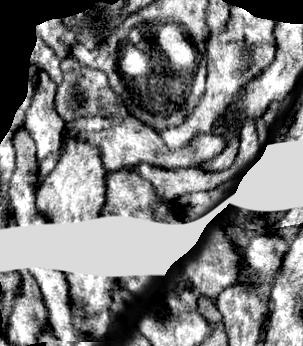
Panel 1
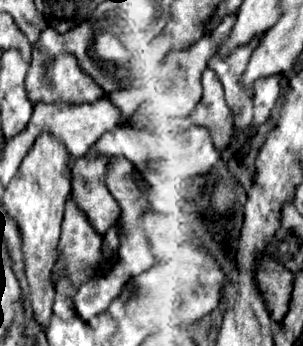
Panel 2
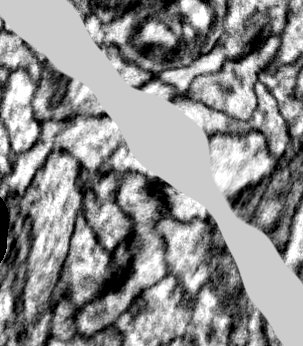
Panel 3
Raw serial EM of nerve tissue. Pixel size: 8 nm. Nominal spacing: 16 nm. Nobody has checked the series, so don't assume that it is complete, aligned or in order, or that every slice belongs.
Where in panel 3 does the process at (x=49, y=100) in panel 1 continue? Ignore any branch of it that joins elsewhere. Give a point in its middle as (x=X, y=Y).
(x=16, y=104)

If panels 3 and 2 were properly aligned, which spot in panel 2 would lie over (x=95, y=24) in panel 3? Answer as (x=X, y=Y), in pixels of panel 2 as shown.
(x=52, y=37)

